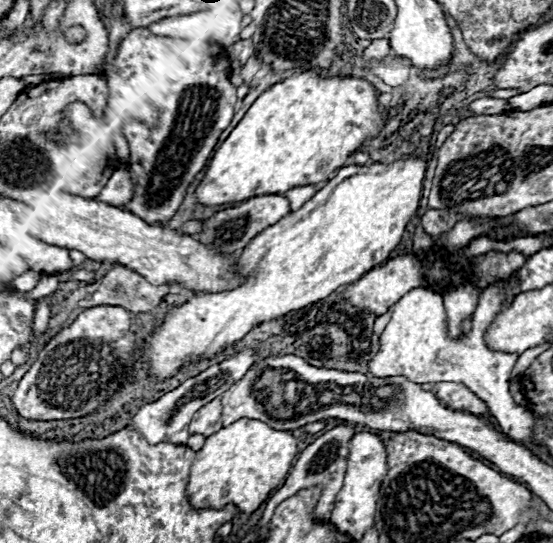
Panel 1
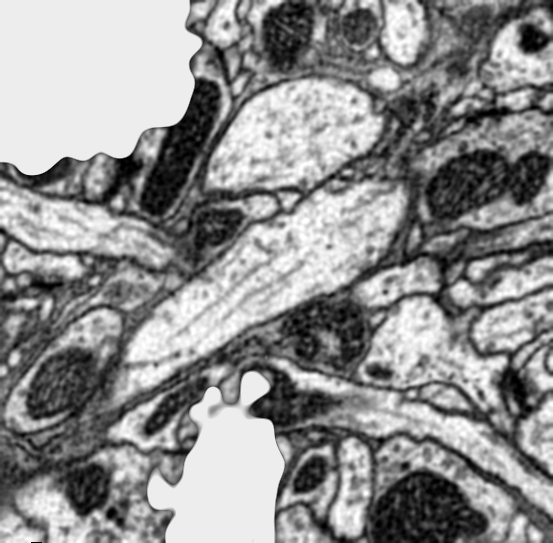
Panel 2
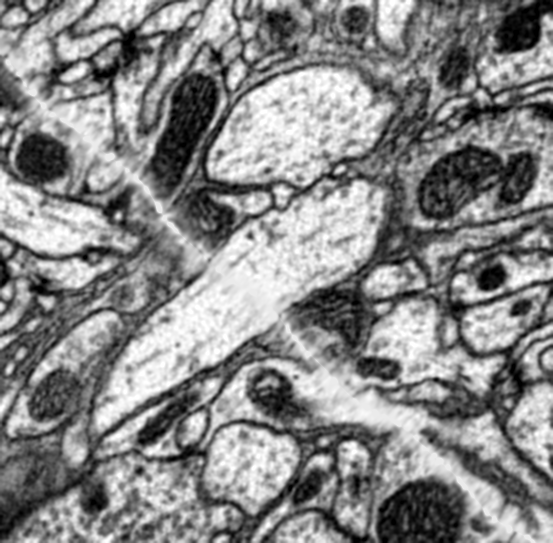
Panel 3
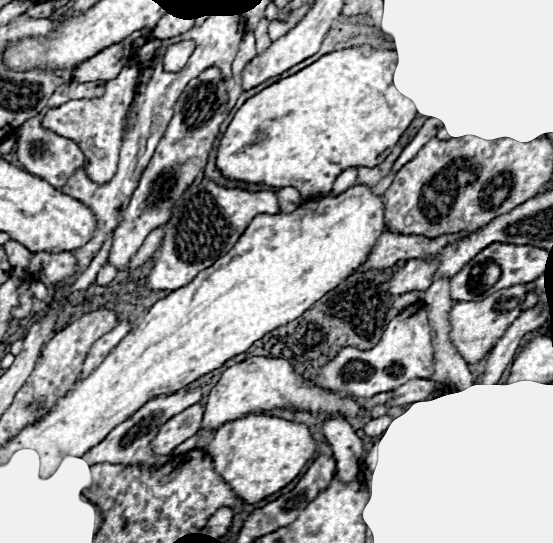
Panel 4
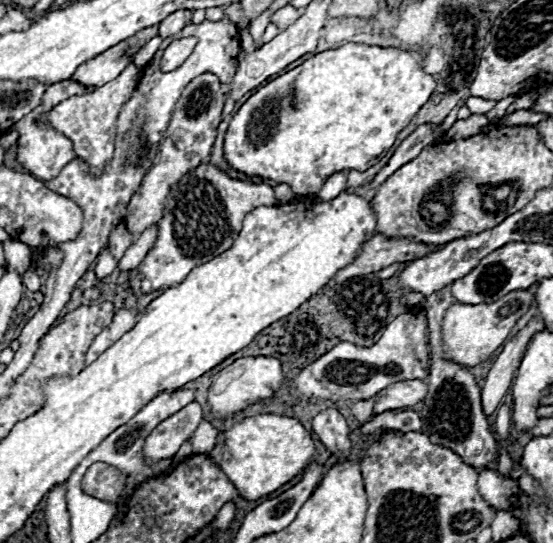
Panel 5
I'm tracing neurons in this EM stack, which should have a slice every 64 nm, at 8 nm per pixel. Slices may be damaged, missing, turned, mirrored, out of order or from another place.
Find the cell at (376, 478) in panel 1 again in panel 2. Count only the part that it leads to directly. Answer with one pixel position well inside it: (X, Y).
(348, 513)

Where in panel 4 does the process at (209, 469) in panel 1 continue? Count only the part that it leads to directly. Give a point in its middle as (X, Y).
(258, 453)

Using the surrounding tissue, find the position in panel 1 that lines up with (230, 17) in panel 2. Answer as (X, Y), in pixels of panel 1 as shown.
(236, 14)

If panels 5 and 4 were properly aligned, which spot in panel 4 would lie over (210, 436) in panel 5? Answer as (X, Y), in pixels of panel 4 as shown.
(209, 436)

